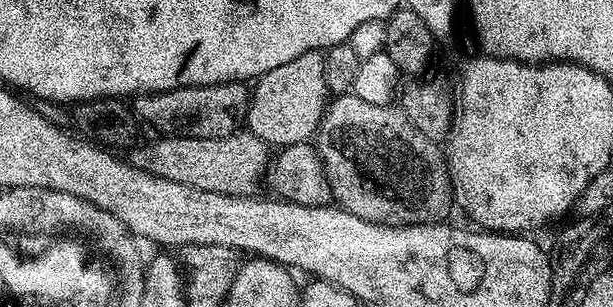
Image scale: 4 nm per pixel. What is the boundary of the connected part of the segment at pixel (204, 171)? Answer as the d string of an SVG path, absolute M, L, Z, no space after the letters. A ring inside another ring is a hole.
M238 130L223 138L162 135L141 143L145 144L138 148L130 147L130 152L127 152L129 163L139 170L155 174L159 178L168 178L171 182L183 182L183 186L191 186L195 190L228 196L254 195L258 191L257 183L262 183L271 160L270 145L248 130Z

